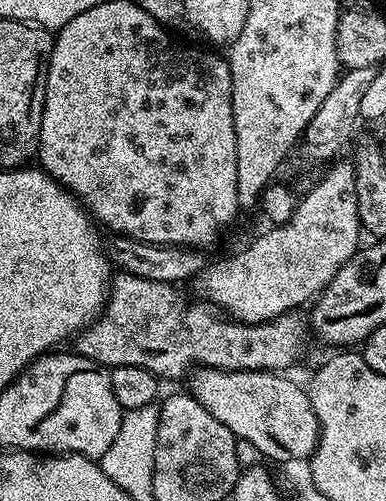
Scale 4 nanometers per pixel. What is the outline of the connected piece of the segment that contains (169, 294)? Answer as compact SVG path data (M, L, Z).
M117 274L111 280L104 309L89 327L75 336L75 354L90 361L98 361L109 369L122 365L138 365L161 380L183 380L197 367L213 367L223 371L274 371L287 372L304 355L310 340L310 327L299 319L299 314L289 313L271 319L268 323L239 323L221 313L211 303L183 295L179 286L162 281L146 281L146 277Z

